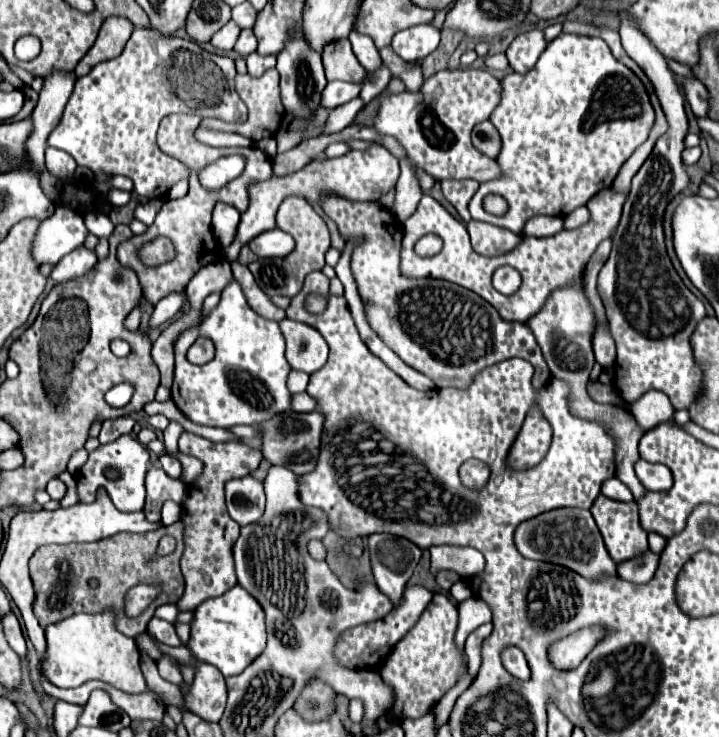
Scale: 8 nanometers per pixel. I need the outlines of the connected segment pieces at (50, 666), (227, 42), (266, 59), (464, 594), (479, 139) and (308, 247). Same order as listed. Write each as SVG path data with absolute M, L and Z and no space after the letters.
M80 613L44 629L46 657L42 661L42 675L56 687L78 687L90 679L106 681L124 693L144 693L148 685L140 671L140 649L136 641L122 635L114 627L114 613L98 615Z
M228 21L212 39L210 39L210 45L216 47L216 49L222 49L222 51L230 51L236 43L236 37L240 35L240 27L236 27L236 23Z
M252 53L246 57L246 65L248 65L248 73L252 77L260 77L266 69L272 69L276 65L276 55L258 55Z
M458 581L458 583L454 583L454 587L450 589L450 593L452 593L452 597L460 603L460 601L464 601L464 599L468 599L468 597L472 597L472 591L468 589L468 585L466 583L462 583L462 581Z
M482 121L474 127L472 131L472 143L478 151L482 151L484 155L496 159L498 151L500 151L500 135L496 131L496 127L490 121Z
M298 197L284 199L284 203L278 209L276 223L282 231L286 231L294 237L296 249L292 251L292 255L288 255L284 259L258 259L258 261L250 263L248 269L252 271L258 287L266 295L270 295L270 297L272 295L294 297L302 289L304 277L310 271L320 271L324 267L324 253L330 247L330 233L328 233L328 227L324 223L324 219L312 209L312 205L306 199L298 199Z

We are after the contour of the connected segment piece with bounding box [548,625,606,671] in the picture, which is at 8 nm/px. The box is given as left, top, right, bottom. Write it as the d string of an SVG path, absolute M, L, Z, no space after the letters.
M600 625L574 631L572 635L566 635L564 639L558 639L552 647L548 647L548 659L552 659L552 665L560 671L574 669L604 637L606 637L606 629Z

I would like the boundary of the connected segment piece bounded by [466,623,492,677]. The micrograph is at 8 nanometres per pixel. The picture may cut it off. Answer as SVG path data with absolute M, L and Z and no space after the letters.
M480 625L476 631L472 631L466 639L466 657L468 657L468 667L470 667L470 675L476 677L478 667L480 667L480 645L482 641L492 633L492 625Z

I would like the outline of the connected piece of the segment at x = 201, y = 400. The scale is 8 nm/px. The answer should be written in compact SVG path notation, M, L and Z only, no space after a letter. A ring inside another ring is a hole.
M232 281L220 297L216 309L206 315L200 327L182 331L174 341L176 373L172 399L178 409L198 425L234 427L254 425L282 413L290 407L290 391L286 377L290 365L284 357L284 337L276 321L268 321L254 313L238 285ZM198 337L208 337L216 345L216 357L210 363L194 365L186 359L186 351Z

